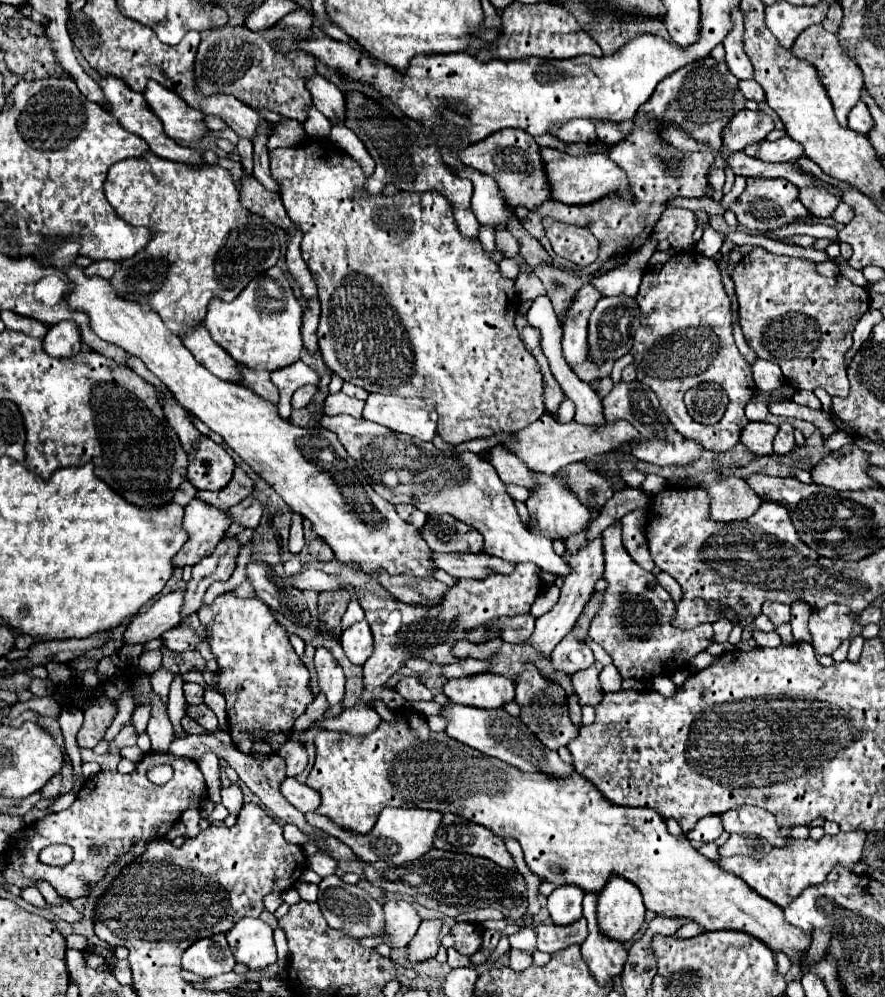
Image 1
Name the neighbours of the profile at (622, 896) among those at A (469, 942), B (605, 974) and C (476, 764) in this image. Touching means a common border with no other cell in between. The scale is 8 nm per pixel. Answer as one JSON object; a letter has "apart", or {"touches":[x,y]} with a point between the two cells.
{"A":"apart","B":{"touches":[598,926]},"C":{"touches":[627,880]}}

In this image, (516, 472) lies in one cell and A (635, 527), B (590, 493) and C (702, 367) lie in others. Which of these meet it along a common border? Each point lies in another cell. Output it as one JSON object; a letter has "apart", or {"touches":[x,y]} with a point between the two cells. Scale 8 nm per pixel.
{"A":"apart","B":"apart","C":"apart"}

